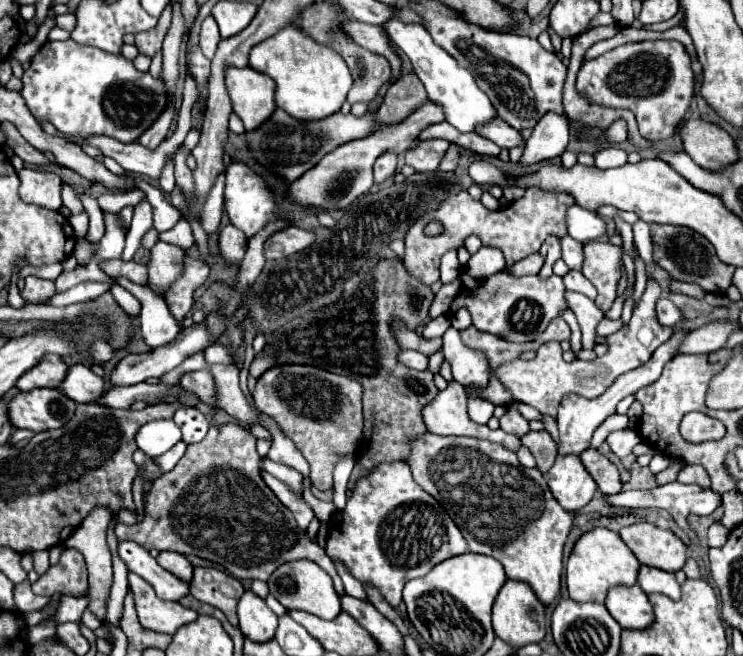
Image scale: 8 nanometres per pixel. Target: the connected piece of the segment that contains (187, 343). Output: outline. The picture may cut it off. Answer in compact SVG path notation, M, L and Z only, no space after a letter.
M203 325L185 327L183 331L179 331L179 335L171 343L167 343L167 345L163 345L159 349L153 349L153 351L147 351L147 353L141 353L141 355L127 355L127 357L123 357L117 363L117 367L111 371L109 381L111 381L113 387L135 385L135 383L141 383L141 381L149 381L153 377L165 375L169 369L175 369L175 365L185 361L195 351L205 351L205 349L207 349L207 329Z

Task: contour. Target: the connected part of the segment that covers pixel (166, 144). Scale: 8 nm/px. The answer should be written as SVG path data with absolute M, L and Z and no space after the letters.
M181 105L175 135L165 139L155 151L145 149L139 143L125 145L121 141L113 141L111 137L89 137L89 141L81 141L81 137L73 137L73 141L79 145L87 143L87 145L99 147L103 155L113 157L129 173L145 175L149 179L159 179L165 163L173 159L173 155L177 153L177 147L183 143L189 129L191 129L191 109L187 109L187 105Z

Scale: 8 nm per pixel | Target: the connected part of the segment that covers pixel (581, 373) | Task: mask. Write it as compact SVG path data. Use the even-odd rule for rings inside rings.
M643 301L639 305L639 333L631 333L631 341L615 341L615 349L619 353L605 353L603 357L597 357L593 361L575 359L575 361L567 363L567 361L563 361L563 357L559 353L559 343L549 341L539 347L537 357L533 361L513 359L509 363L503 363L495 369L495 377L501 381L501 385L505 389L511 391L515 403L527 403L527 405L535 407L537 411L541 411L543 415L557 417L557 407L565 395L575 393L585 399L597 399L599 395L605 393L605 389L609 385L613 385L613 381L619 375L647 363L649 357L653 355L653 351L659 345L663 345L665 341L669 341L671 335L673 335L671 327L659 325L657 315L655 315L655 303Z

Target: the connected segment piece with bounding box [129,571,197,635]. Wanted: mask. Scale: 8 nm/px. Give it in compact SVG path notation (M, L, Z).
M129 571L129 587L133 591L139 621L145 629L173 635L179 627L197 619L197 613L193 613L193 609L185 609L177 601L159 599L153 587L131 571Z

